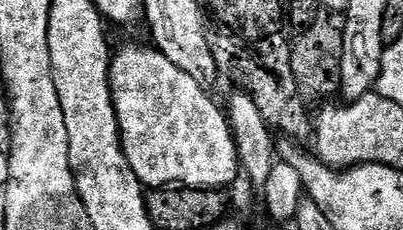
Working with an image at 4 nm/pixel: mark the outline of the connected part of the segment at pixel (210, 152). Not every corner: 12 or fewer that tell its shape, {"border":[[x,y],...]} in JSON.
{"border":[[154,45],[111,59],[129,168],[147,188],[230,188],[222,105]]}

